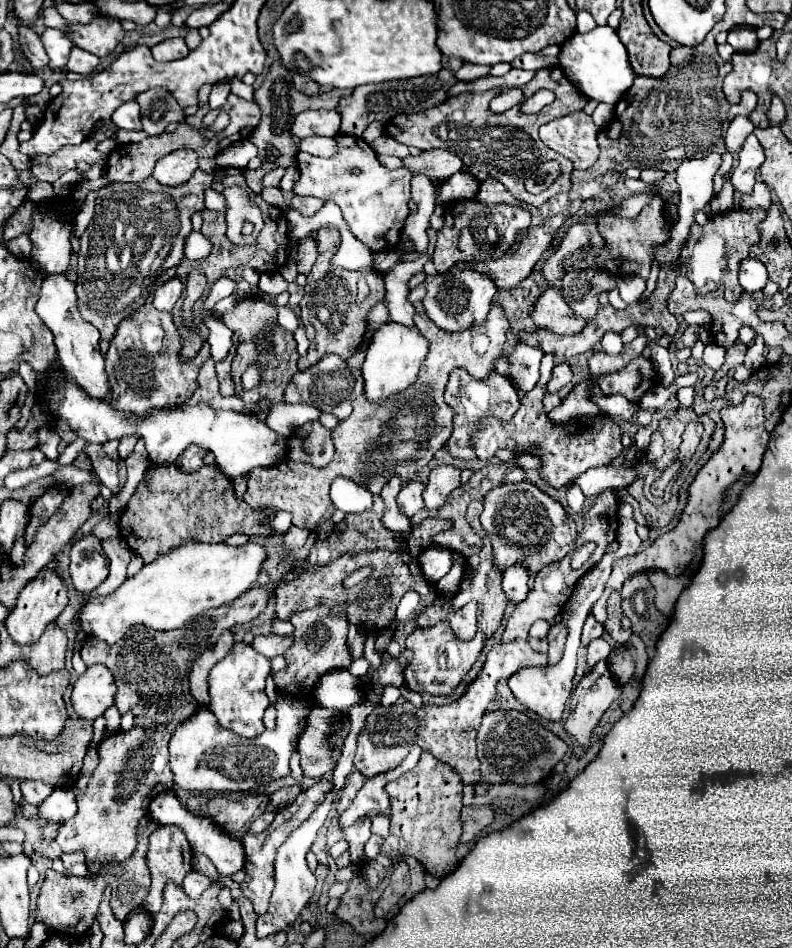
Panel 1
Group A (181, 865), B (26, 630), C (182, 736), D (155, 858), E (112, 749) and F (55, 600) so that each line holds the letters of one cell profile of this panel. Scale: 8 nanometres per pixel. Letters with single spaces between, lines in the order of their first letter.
A D
B F
C
E

